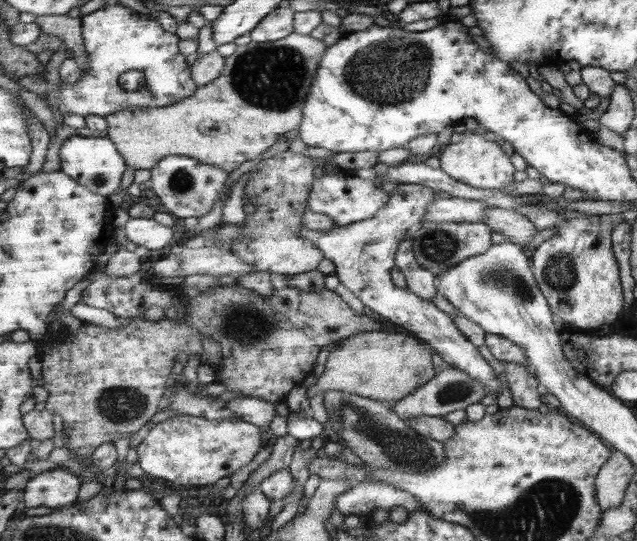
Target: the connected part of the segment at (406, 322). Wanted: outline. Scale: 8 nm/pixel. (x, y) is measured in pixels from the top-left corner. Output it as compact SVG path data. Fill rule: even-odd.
M400 183L396 189L392 191L389 204L381 209L372 219L352 223L344 227L334 226L330 231L312 231L309 227L302 226L298 231L298 236L311 241L325 253L325 257L331 259L336 264L337 270L335 275L340 279L342 287L352 291L362 302L368 306L374 313L378 314L380 319L386 321L400 330L410 333L425 341L448 363L450 366L457 367L462 371L466 370L472 377L478 378L488 390L488 393L495 395L500 391L500 381L494 374L494 369L490 367L490 363L480 355L478 346L474 345L470 338L457 326L448 313L440 311L436 305L430 300L423 298L420 294L414 293L410 288L401 288L395 281L392 281L392 269L397 265L397 252L400 244L406 240L407 231L414 223L422 223L425 211L428 209L429 203L437 200L437 189L426 187L422 184L402 184Z

